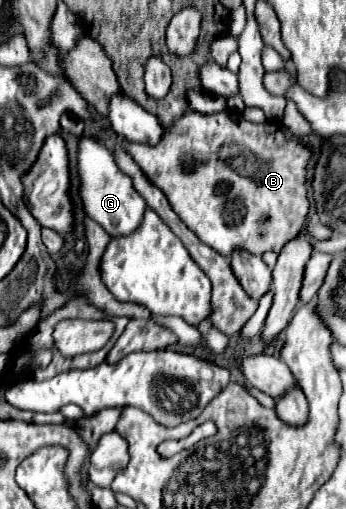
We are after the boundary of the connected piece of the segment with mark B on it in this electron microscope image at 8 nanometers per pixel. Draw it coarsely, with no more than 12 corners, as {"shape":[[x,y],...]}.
{"shape":[[187,114],[123,140],[223,256],[279,254],[311,152],[275,124]]}

